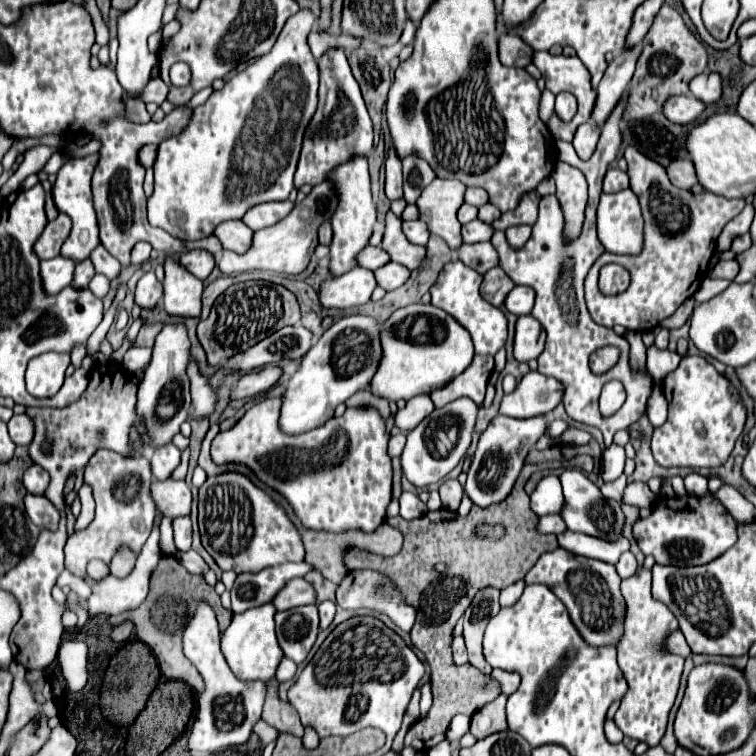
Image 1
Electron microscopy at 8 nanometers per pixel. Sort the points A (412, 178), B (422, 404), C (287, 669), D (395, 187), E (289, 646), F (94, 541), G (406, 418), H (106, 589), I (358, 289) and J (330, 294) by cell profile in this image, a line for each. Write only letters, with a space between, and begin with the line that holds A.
A
B G
C
D
E
F
H
I J

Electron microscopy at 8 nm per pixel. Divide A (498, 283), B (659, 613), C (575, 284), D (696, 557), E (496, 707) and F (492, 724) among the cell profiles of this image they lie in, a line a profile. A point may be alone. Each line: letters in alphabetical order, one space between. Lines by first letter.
A
B
C
D
E F

